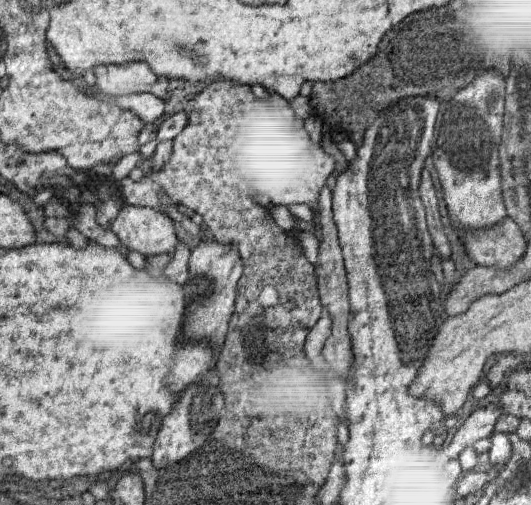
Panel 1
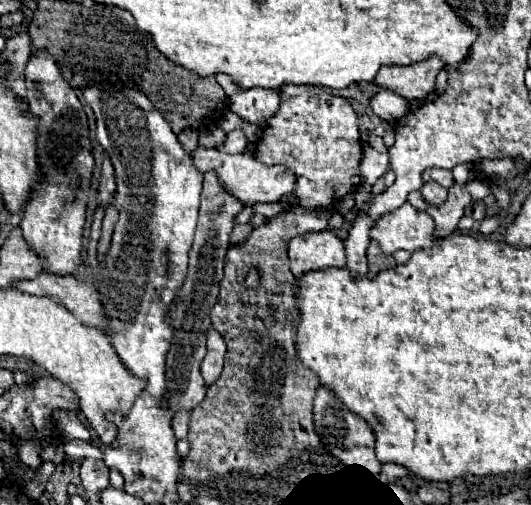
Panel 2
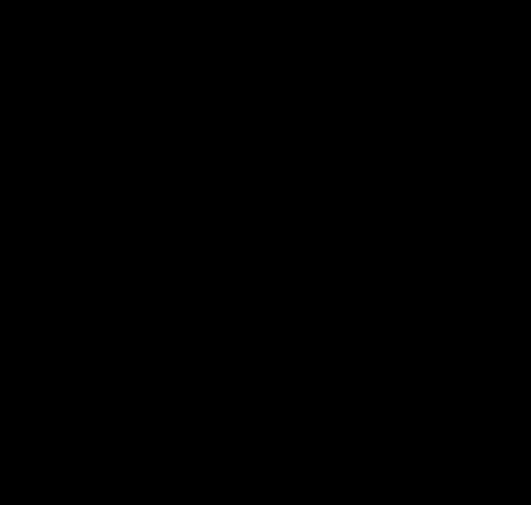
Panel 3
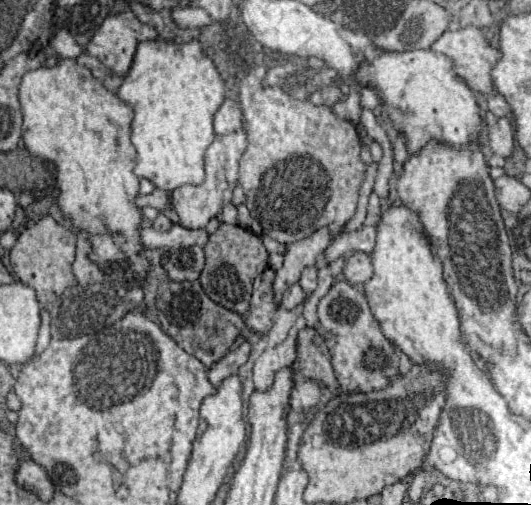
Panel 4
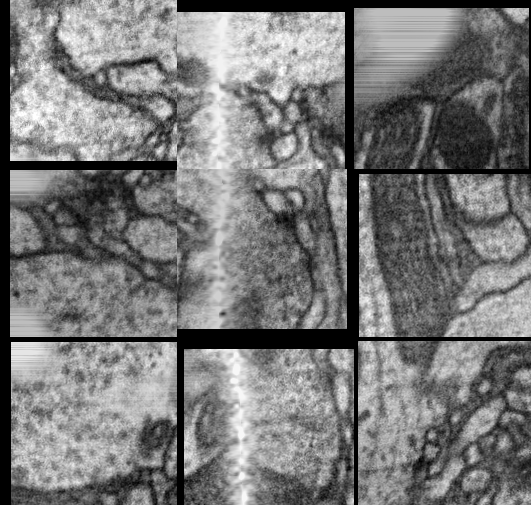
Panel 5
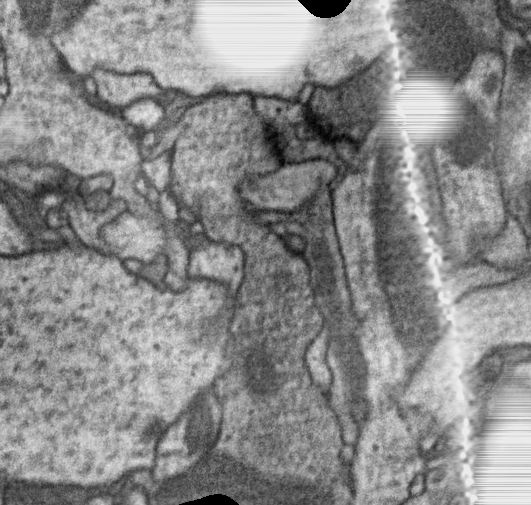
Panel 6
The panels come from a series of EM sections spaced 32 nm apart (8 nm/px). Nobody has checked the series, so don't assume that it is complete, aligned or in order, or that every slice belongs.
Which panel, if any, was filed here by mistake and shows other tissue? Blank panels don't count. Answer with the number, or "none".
4

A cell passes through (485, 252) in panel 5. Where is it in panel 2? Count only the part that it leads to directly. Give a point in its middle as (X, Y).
(16, 263)

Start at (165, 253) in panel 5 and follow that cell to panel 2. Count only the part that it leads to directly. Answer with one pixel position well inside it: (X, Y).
(406, 230)

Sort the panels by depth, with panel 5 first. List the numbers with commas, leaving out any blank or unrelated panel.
5, 1, 6, 2

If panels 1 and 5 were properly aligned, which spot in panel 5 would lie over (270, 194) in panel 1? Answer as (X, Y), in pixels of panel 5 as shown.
(261, 179)

